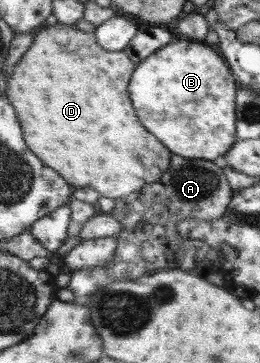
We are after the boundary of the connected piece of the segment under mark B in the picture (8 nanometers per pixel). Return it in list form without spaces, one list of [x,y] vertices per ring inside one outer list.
[[[170,42],[158,48],[152,56],[140,62],[132,74],[128,92],[138,120],[148,132],[152,132],[170,152],[188,159],[216,160],[225,156],[237,142],[236,136],[236,92],[239,86],[235,77],[224,64],[223,57],[216,54],[204,42]]]

